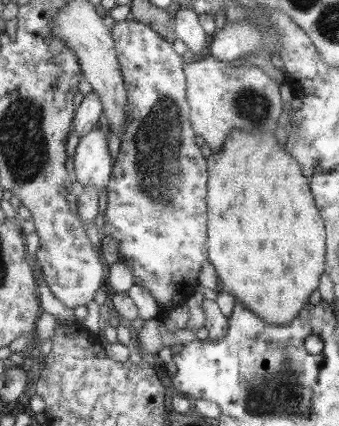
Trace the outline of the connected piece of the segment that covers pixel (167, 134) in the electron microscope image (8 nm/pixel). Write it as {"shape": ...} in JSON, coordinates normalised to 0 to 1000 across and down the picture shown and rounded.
{"shape":[[[389,45],[342,52],[333,61],[336,89],[348,106],[351,143],[360,146],[363,181],[372,192],[372,209],[381,216],[381,254],[369,310],[357,317],[357,340],[351,362],[333,387],[333,415],[324,425],[322,439],[313,444],[322,477],[313,498],[307,500],[307,528],[316,554],[342,561],[351,568],[351,610],[375,624],[386,624],[392,634],[392,660],[410,674],[428,674],[457,700],[466,714],[469,735],[463,744],[481,758],[499,746],[499,735],[510,725],[534,718],[540,707],[552,707],[569,683],[578,683],[578,671],[587,664],[587,648],[605,620],[611,617],[611,477],[617,462],[611,460],[611,387],[605,373],[587,369],[593,350],[575,331],[575,312],[563,303],[558,289],[558,230],[546,228],[546,174],[540,171],[540,134],[522,129],[504,110],[507,101],[493,99],[481,87],[469,85],[463,75],[445,68],[445,61],[422,56],[422,52],[398,52]]]}

